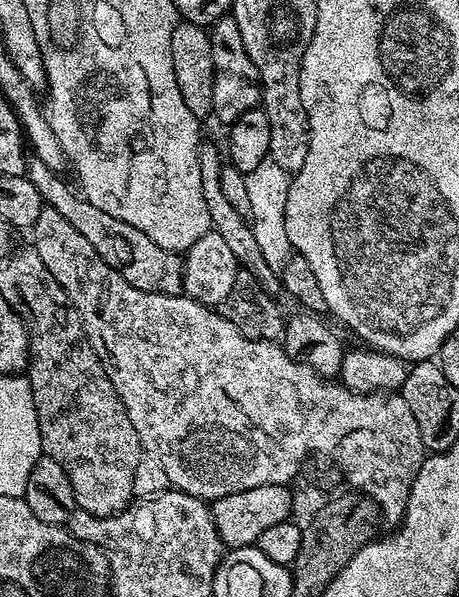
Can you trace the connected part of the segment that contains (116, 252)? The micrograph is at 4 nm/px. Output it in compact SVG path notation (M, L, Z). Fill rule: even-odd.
M38 158L29 160L27 177L42 197L45 206L52 207L61 213L66 221L70 221L70 225L73 225L82 237L86 237L94 251L130 285L142 292L158 292L159 295L179 294L183 290L184 259L179 252L155 244L140 229L103 212L96 205L91 205L87 199L78 195L76 197L69 185L60 180L61 176L46 167Z

